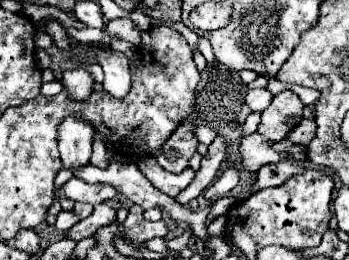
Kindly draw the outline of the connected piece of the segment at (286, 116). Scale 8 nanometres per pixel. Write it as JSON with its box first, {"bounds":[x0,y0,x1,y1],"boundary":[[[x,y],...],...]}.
{"bounds":[257,91,303,143],"boundary":[[[293,91],[277,93],[267,109],[261,113],[261,123],[257,133],[261,133],[269,143],[277,143],[289,135],[303,121],[303,103]]]}

